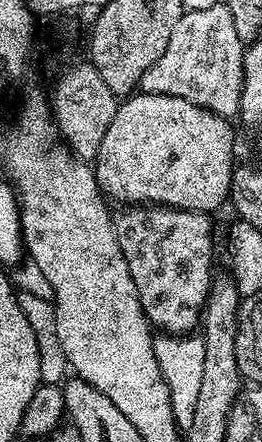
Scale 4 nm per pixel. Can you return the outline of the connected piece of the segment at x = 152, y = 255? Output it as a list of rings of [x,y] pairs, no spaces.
[[[126,206],[121,210],[122,213],[114,216],[116,242],[120,242],[120,250],[124,250],[124,258],[128,262],[132,282],[136,282],[136,294],[144,314],[159,333],[193,333],[199,327],[202,307],[206,304],[206,295],[210,293],[210,259],[214,256],[211,217],[205,212],[189,212],[183,208],[165,206]]]

